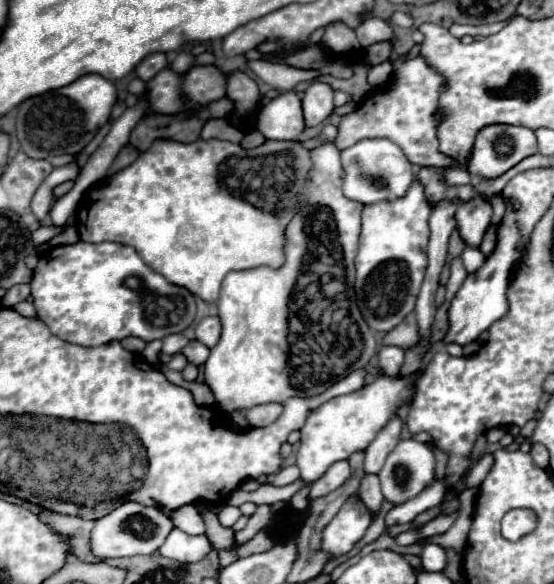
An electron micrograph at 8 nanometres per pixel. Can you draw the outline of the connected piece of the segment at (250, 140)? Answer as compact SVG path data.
M252 129L244 135L240 144L243 148L246 148L246 150L250 150L256 146L260 146L260 144L263 144L265 141L266 139L260 132Z

